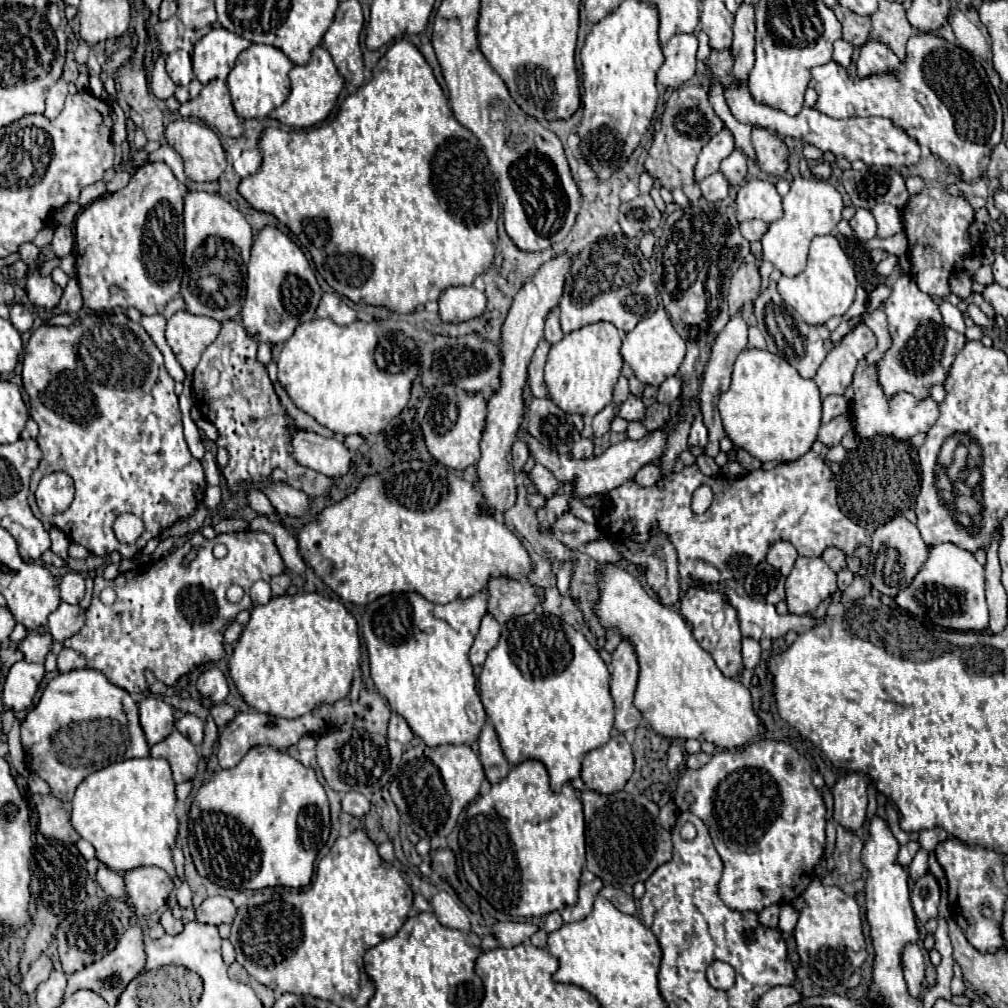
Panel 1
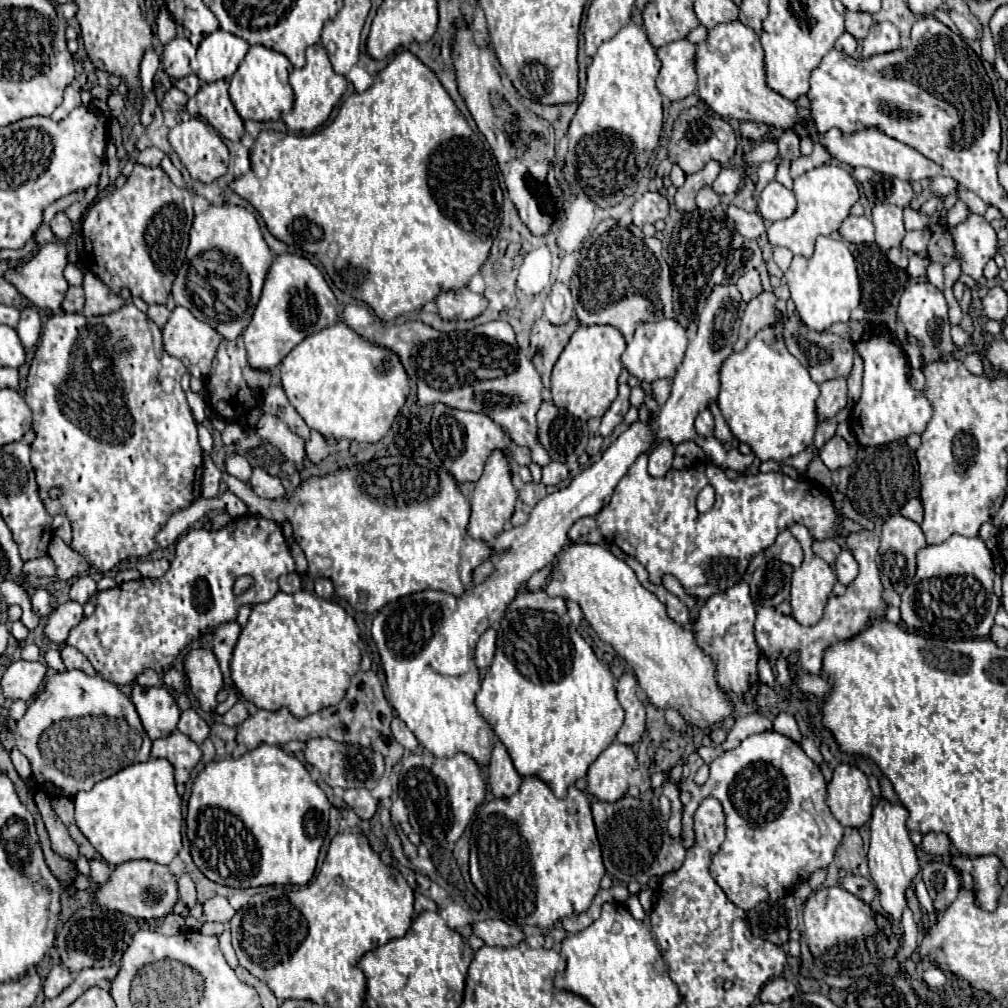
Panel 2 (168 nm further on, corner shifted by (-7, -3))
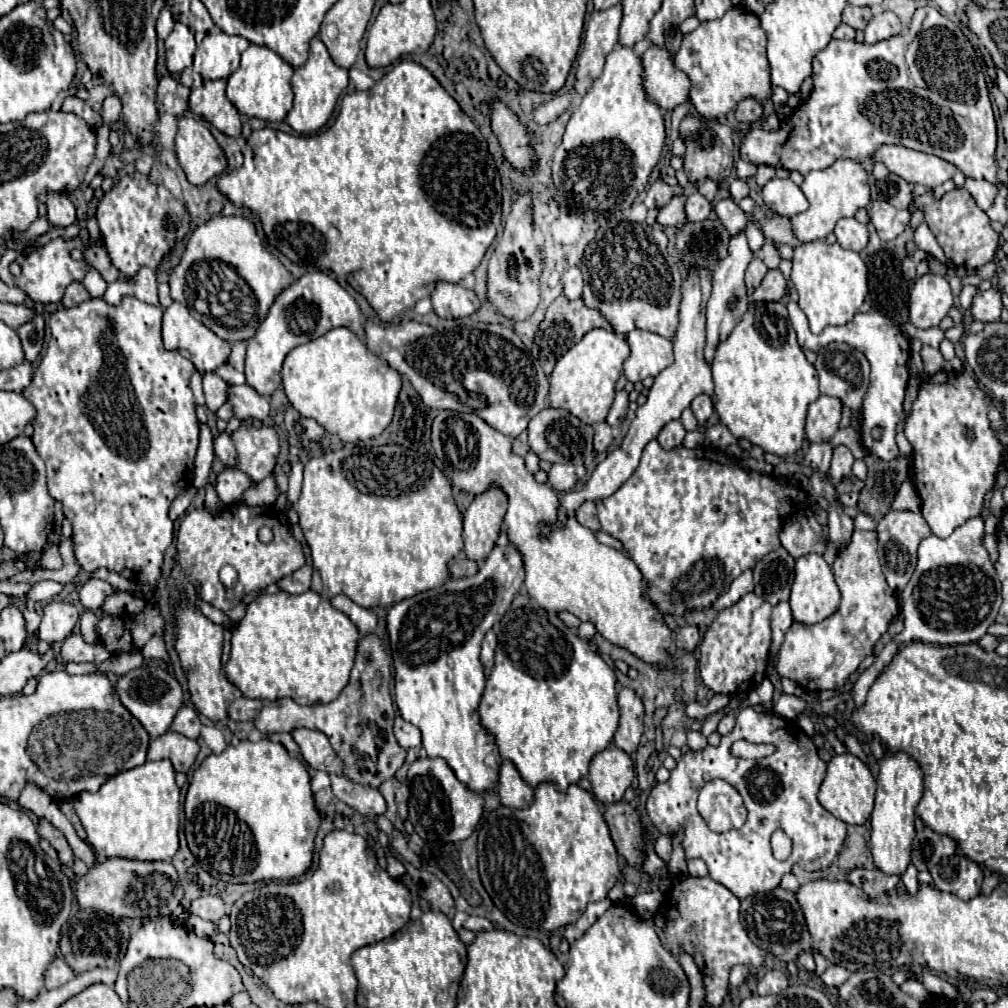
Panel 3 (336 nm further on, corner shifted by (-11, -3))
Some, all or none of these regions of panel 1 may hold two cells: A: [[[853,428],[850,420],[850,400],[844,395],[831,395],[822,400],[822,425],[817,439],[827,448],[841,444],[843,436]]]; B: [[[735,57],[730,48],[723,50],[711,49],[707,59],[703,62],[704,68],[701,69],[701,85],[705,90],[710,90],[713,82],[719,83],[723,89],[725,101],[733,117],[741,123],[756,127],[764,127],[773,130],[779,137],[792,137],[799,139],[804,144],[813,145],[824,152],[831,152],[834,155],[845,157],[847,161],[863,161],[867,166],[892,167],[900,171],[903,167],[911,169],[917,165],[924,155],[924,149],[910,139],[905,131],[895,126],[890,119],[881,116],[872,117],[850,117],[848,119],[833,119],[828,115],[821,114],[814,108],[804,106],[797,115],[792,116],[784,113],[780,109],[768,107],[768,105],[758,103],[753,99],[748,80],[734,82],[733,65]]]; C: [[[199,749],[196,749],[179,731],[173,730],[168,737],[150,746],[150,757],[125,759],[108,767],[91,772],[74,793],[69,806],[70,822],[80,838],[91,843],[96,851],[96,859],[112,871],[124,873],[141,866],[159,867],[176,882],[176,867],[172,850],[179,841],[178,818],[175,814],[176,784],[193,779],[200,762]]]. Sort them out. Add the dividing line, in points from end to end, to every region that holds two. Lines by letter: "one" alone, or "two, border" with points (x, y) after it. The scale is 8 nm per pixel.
A: two, border (849, 414), (839, 414), (822, 424)
B: one
C: two, border (150, 756), (161, 757), (167, 761), (175, 784)

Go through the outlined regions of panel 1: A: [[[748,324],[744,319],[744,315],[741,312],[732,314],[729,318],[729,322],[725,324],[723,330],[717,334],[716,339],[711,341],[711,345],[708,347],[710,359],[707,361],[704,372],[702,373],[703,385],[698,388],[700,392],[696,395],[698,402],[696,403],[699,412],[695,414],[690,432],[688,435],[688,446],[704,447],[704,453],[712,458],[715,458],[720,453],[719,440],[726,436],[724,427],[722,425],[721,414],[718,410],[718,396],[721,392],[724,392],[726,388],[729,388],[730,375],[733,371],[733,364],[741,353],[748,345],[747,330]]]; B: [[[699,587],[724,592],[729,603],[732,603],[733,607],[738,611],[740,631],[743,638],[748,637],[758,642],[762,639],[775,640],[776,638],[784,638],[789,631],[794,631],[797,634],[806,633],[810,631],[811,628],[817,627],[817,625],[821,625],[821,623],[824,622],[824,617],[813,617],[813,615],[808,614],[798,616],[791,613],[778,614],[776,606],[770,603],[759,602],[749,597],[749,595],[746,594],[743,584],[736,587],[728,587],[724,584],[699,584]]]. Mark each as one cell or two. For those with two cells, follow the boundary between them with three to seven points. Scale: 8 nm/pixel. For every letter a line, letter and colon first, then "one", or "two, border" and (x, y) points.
A: two, border (700, 411), (708, 437), (704, 448)
B: one

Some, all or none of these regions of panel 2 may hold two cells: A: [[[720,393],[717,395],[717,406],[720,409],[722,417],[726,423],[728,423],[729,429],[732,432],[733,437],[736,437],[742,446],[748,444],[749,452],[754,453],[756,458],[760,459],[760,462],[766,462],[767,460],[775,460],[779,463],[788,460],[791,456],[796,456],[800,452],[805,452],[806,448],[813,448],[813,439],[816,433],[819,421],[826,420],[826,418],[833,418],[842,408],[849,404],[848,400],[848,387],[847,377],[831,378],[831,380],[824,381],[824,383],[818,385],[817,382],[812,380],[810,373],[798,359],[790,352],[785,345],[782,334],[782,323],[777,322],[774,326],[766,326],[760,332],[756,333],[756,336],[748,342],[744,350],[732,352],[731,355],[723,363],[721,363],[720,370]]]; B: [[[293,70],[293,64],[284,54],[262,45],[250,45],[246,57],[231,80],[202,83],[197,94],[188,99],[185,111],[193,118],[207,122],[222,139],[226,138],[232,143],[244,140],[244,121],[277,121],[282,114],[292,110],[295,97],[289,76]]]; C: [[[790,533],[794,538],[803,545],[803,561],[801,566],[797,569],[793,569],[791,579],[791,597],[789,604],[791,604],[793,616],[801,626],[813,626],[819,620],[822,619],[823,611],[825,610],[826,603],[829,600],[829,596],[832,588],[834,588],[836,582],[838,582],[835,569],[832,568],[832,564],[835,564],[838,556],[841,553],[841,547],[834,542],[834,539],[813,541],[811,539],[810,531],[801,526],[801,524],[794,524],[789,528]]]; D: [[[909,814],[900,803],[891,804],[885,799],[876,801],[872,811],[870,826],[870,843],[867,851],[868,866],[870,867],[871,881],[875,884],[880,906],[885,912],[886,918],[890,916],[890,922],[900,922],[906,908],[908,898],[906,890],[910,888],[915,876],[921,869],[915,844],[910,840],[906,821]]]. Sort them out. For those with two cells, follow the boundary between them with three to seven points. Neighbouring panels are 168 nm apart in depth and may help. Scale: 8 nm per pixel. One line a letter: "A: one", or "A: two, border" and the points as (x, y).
A: two, border (819, 385), (815, 401), (815, 411), (819, 420)
B: two, border (229, 81), (229, 98), (243, 121)
C: two, border (813, 541), (810, 544), (811, 549), (830, 565)
D: one

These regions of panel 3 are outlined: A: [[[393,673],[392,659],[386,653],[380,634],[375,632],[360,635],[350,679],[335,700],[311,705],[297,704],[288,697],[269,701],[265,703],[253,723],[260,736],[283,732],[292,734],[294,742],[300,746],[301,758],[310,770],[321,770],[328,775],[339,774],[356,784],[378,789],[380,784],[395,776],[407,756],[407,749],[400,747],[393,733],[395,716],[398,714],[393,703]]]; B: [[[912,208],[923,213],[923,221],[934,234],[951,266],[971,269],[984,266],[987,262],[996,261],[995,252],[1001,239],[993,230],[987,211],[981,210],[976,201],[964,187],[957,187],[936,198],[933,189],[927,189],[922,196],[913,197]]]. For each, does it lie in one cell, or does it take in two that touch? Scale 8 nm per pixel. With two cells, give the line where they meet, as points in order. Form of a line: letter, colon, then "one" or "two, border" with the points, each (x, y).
A: two, border (289, 732), (299, 727), (317, 729), (322, 732), (340, 760), (342, 766), (341, 774)
B: one

